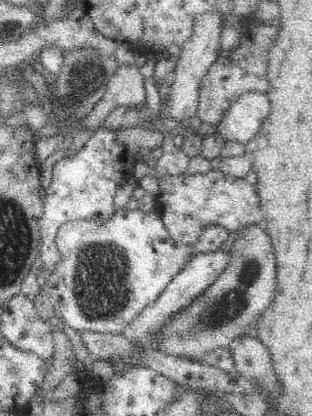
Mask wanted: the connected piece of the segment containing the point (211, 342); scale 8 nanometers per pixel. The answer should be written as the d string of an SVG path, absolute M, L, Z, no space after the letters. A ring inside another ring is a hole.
M251 224L239 230L240 234L231 250L231 258L227 267L220 273L220 276L209 285L199 297L195 297L185 309L171 315L161 331L157 332L157 349L167 354L189 358L193 361L202 358L211 350L229 346L239 336L246 335L245 328L249 325L256 325L259 317L267 305L271 303L271 297L275 295L275 253L271 247L270 235L266 232L263 224Z

